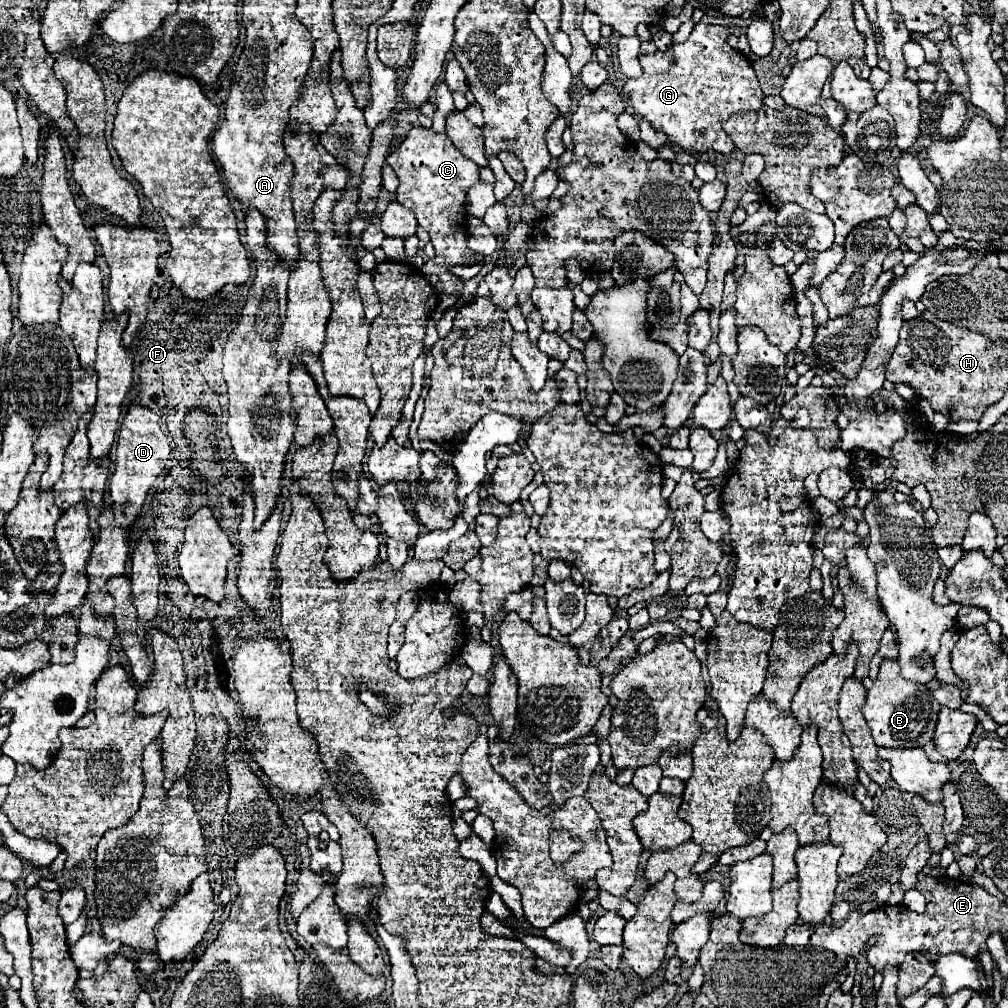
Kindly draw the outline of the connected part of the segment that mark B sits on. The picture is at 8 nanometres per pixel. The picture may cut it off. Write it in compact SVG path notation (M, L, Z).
M884 659L880 663L878 677L866 691L866 703L862 705L862 715L878 747L924 747L932 741L938 713L940 705L932 697L932 691L926 685L902 679L896 659Z

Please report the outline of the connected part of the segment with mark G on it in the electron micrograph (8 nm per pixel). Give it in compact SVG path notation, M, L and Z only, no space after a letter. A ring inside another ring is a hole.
M698 23L684 43L674 43L666 53L642 55L642 77L628 79L622 99L640 117L648 119L656 131L662 131L672 145L698 153L732 153L734 143L722 129L724 121L736 111L764 109L764 93L758 85L752 63L726 43L728 27Z

